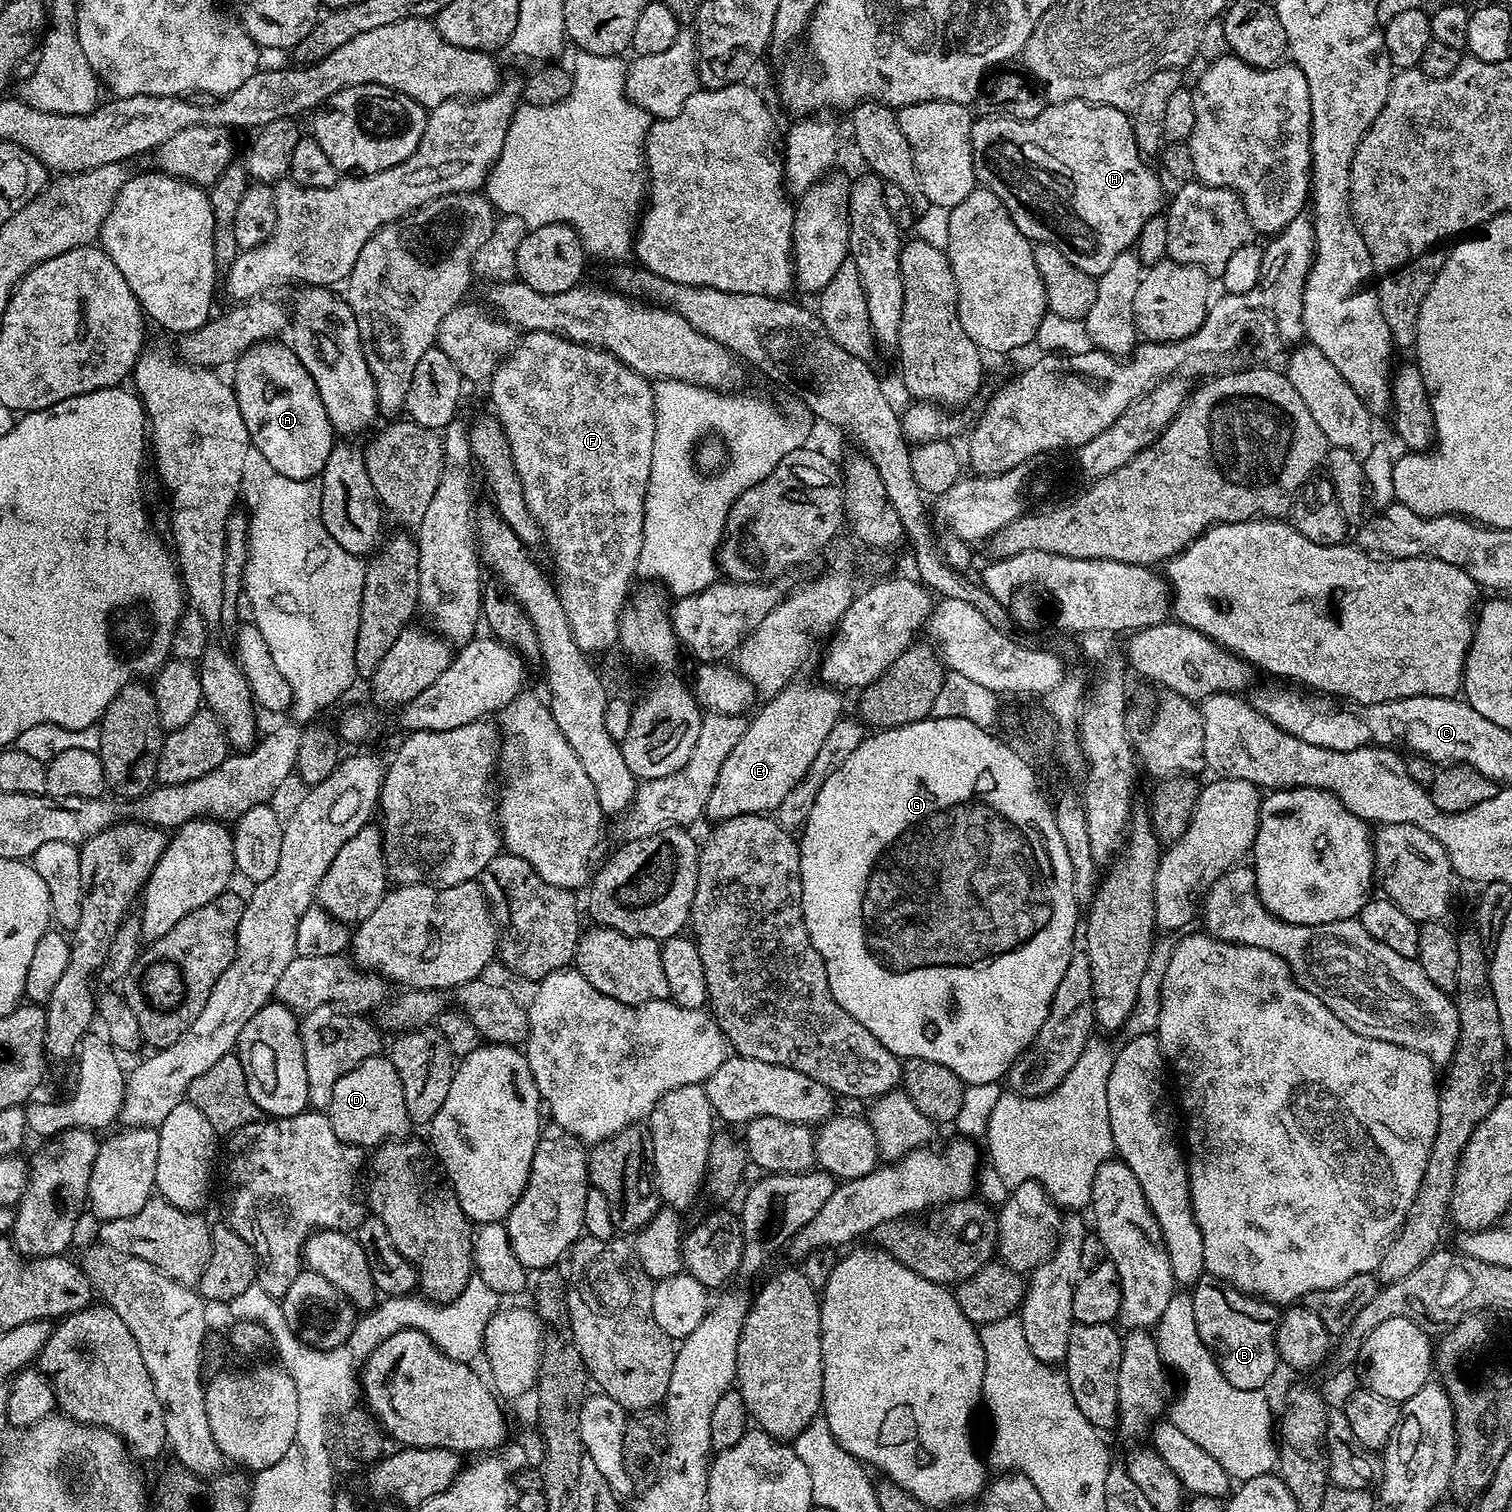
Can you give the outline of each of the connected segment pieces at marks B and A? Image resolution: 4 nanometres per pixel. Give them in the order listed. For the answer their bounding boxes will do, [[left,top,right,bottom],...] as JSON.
[[1190,1275,1278,1390],[234,339,334,480]]

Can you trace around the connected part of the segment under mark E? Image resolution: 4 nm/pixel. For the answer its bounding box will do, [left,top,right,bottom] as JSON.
[704,682,845,822]

